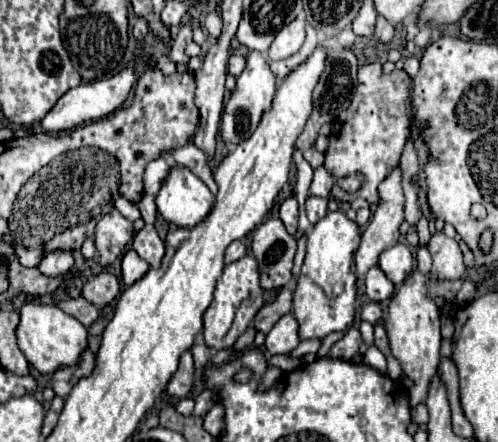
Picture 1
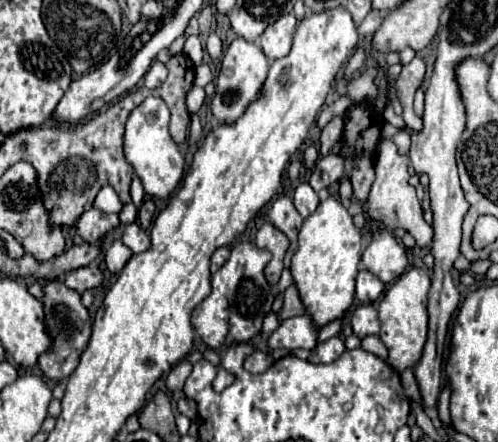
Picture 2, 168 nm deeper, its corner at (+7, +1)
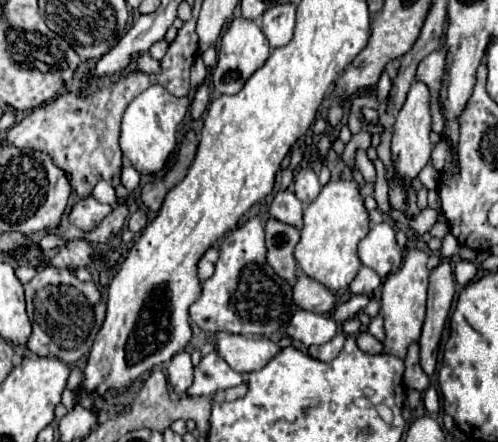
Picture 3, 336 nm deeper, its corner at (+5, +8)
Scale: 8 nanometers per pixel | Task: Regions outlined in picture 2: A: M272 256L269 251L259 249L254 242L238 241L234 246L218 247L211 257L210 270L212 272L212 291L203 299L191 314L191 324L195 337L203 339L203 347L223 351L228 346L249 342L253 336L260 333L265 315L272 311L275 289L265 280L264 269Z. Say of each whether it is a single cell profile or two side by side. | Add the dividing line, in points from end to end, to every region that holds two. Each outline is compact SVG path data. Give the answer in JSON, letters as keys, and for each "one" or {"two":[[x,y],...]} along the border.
{"A":{"two":[[231,247],[226,260],[212,274]]}}

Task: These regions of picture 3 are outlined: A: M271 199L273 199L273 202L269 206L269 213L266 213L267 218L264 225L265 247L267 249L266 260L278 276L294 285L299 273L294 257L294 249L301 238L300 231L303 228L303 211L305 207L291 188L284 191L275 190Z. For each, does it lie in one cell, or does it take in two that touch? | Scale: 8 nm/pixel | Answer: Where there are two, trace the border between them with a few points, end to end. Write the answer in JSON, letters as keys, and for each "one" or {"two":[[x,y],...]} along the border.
{"A":{"two":[[267,216],[269,215],[284,223],[290,223],[300,230]]}}

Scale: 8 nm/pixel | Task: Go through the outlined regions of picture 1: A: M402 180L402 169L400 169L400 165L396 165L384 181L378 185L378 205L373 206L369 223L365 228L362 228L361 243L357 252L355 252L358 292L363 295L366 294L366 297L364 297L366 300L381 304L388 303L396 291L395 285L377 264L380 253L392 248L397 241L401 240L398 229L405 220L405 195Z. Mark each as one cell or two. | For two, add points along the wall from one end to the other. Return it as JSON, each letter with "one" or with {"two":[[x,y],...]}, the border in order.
{"A":{"two":[[376,265],[373,265],[364,274],[362,292]]}}

